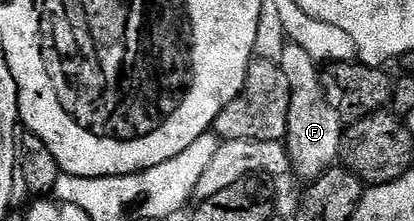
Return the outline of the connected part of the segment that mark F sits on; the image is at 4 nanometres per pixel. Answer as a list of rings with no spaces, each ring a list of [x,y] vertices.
[[[290,43],[290,53],[280,53],[280,70],[282,78],[290,89],[290,106],[288,107],[288,121],[286,123],[286,146],[293,162],[293,176],[298,176],[302,183],[311,183],[317,180],[325,171],[339,160],[342,152],[342,134],[344,132],[344,121],[337,117],[335,110],[326,102],[326,93],[322,89],[320,80],[320,69],[313,57],[302,57],[298,53],[301,46]]]

